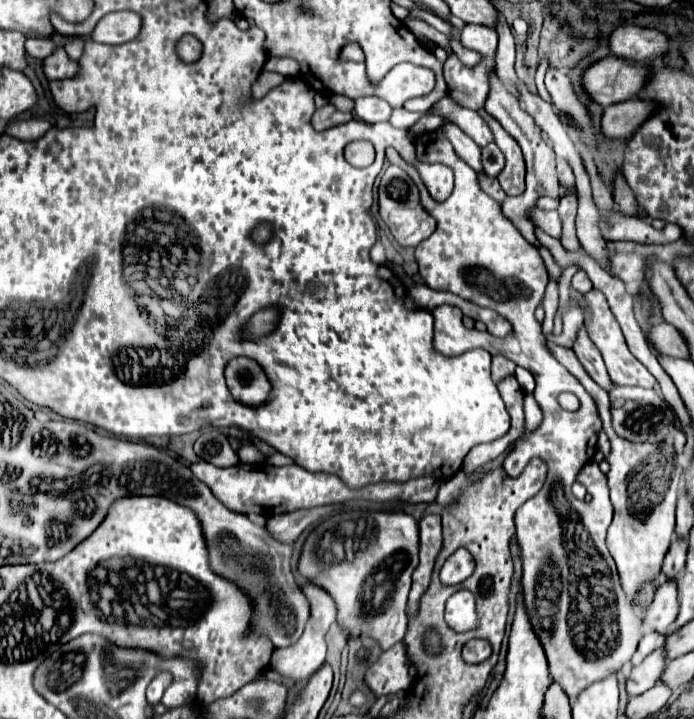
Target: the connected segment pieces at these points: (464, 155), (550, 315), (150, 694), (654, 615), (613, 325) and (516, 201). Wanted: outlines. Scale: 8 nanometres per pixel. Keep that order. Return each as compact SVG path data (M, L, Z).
M452 124L444 126L444 134L452 142L456 154L470 168L474 168L478 174L486 174L484 168L482 168L482 150L478 148L478 144L474 144L474 140L470 140L470 136L466 136L458 126L452 126Z
M550 280L548 288L546 288L546 296L544 296L542 306L544 306L544 310L546 310L546 318L544 318L542 330L544 330L544 334L548 336L548 334L552 332L554 316L556 316L556 310L558 310L558 284L556 284L556 280Z
M158 674L156 680L150 682L150 686L148 686L148 690L146 690L146 698L148 698L150 702L160 702L166 686L168 686L168 676Z
M668 580L658 588L652 604L648 606L644 614L644 624L648 624L660 636L668 636L670 626L676 620L676 614L678 614L676 582Z
M590 290L588 294L584 294L584 300L586 300L588 308L582 308L580 302L576 302L574 298L570 298L568 304L560 308L560 316L564 312L568 312L570 308L580 308L582 310L582 314L584 314L584 328L586 328L590 340L594 342L594 346L600 350L612 382L616 386L642 386L642 388L646 388L646 384L652 384L652 388L654 388L656 386L654 376L650 376L650 372L646 370L646 366L642 366L638 360L634 360L634 356L630 356L630 350L626 348L626 340L622 336L620 324L616 322L614 314L610 312L610 306L606 304L606 296L602 296L602 292L598 292L598 290Z
M492 76L492 80L490 80L490 94L488 94L488 100L486 100L486 106L484 106L484 108L486 108L486 112L488 112L490 116L494 116L494 118L502 124L502 128L504 128L510 136L514 136L514 140L520 144L522 154L524 154L524 158L526 158L526 190L524 190L524 194L518 196L518 198L508 198L508 200L504 200L502 212L506 214L508 220L512 220L512 224L516 224L516 228L524 234L524 238L526 238L530 244L534 244L534 240L536 240L536 236L534 236L534 226L532 226L530 218L526 216L526 212L528 212L530 208L534 208L534 206L536 206L536 200L542 198L542 196L554 196L554 198L558 198L558 176L556 176L556 156L554 156L554 150L552 150L552 146L548 144L548 140L544 140L542 130L538 128L538 124L534 122L534 118L532 118L526 110L522 112L518 98L512 96L512 94L506 90L506 86L504 86L496 76Z

